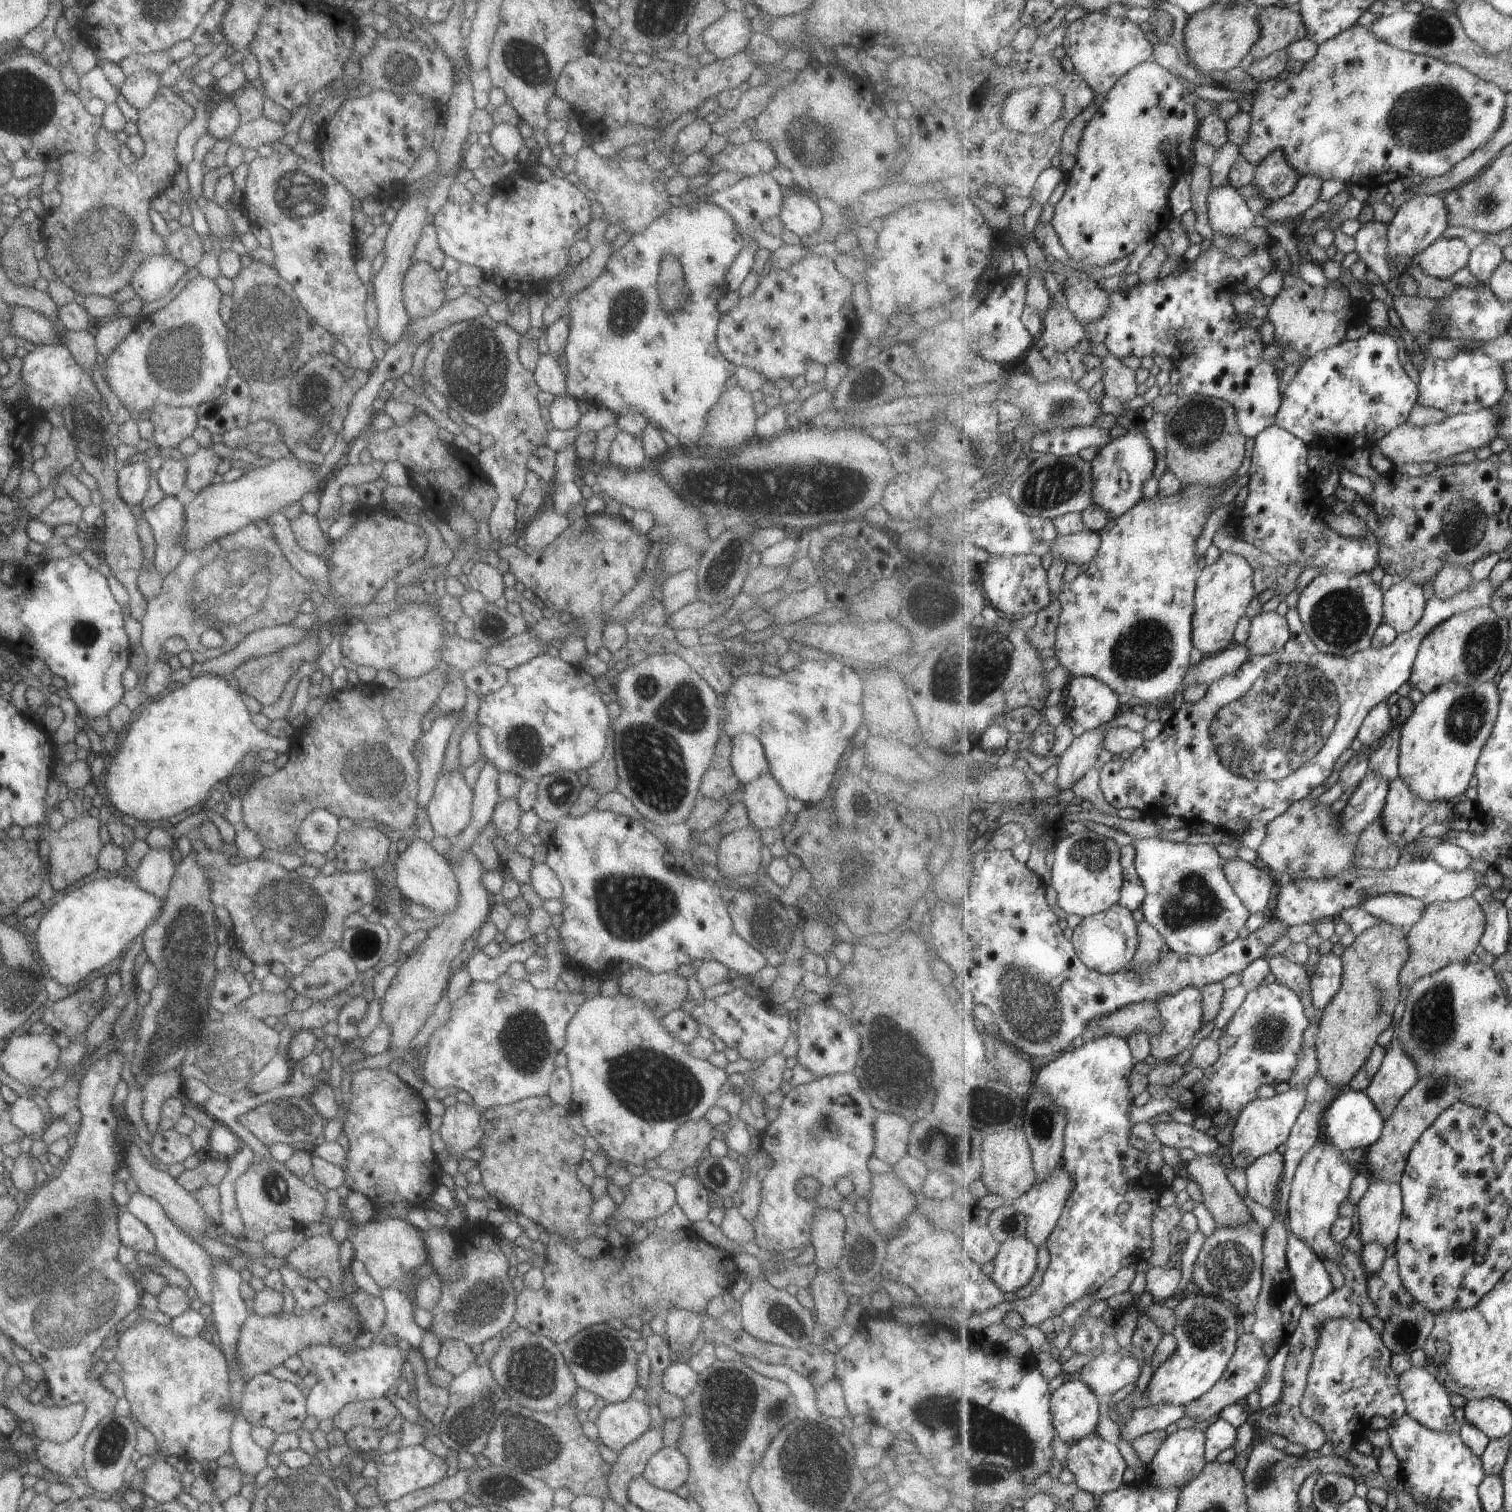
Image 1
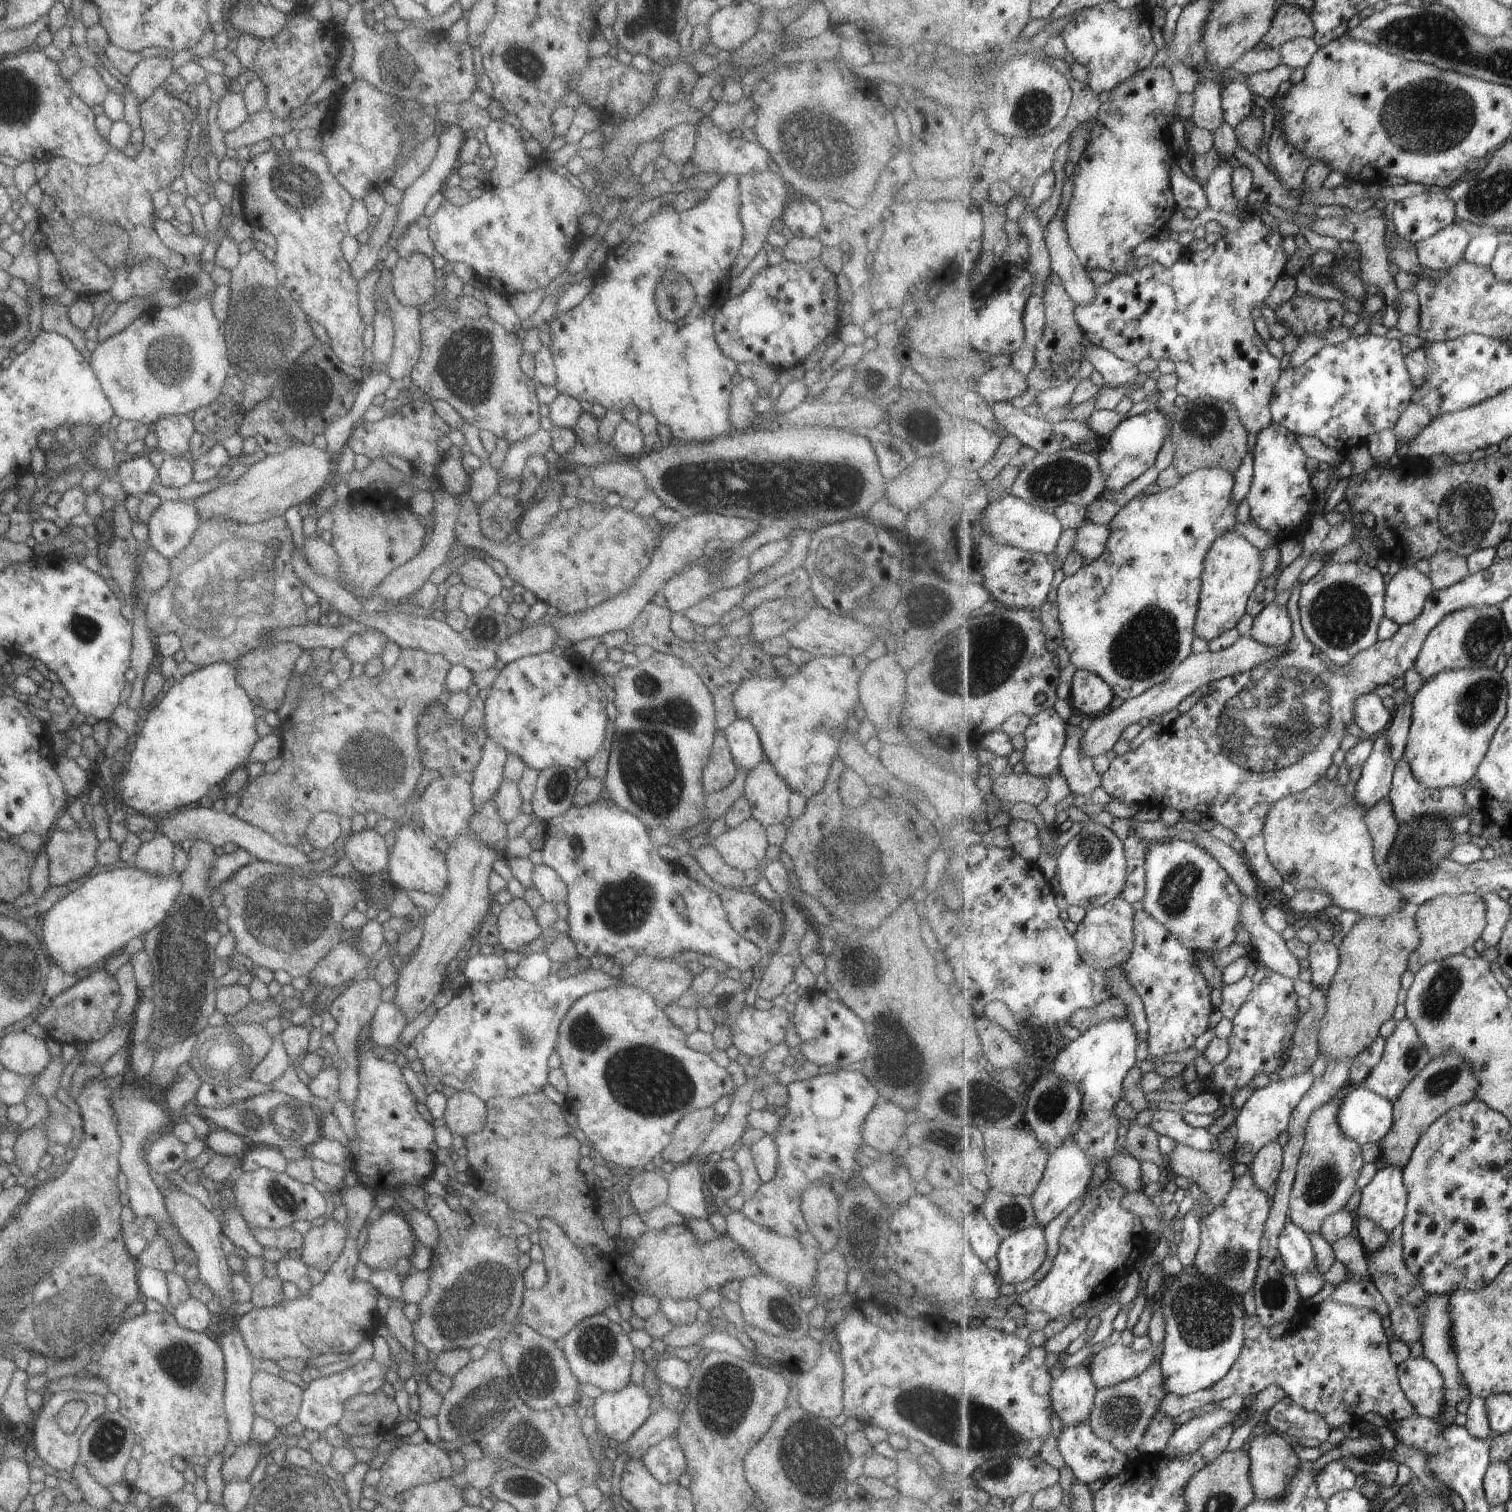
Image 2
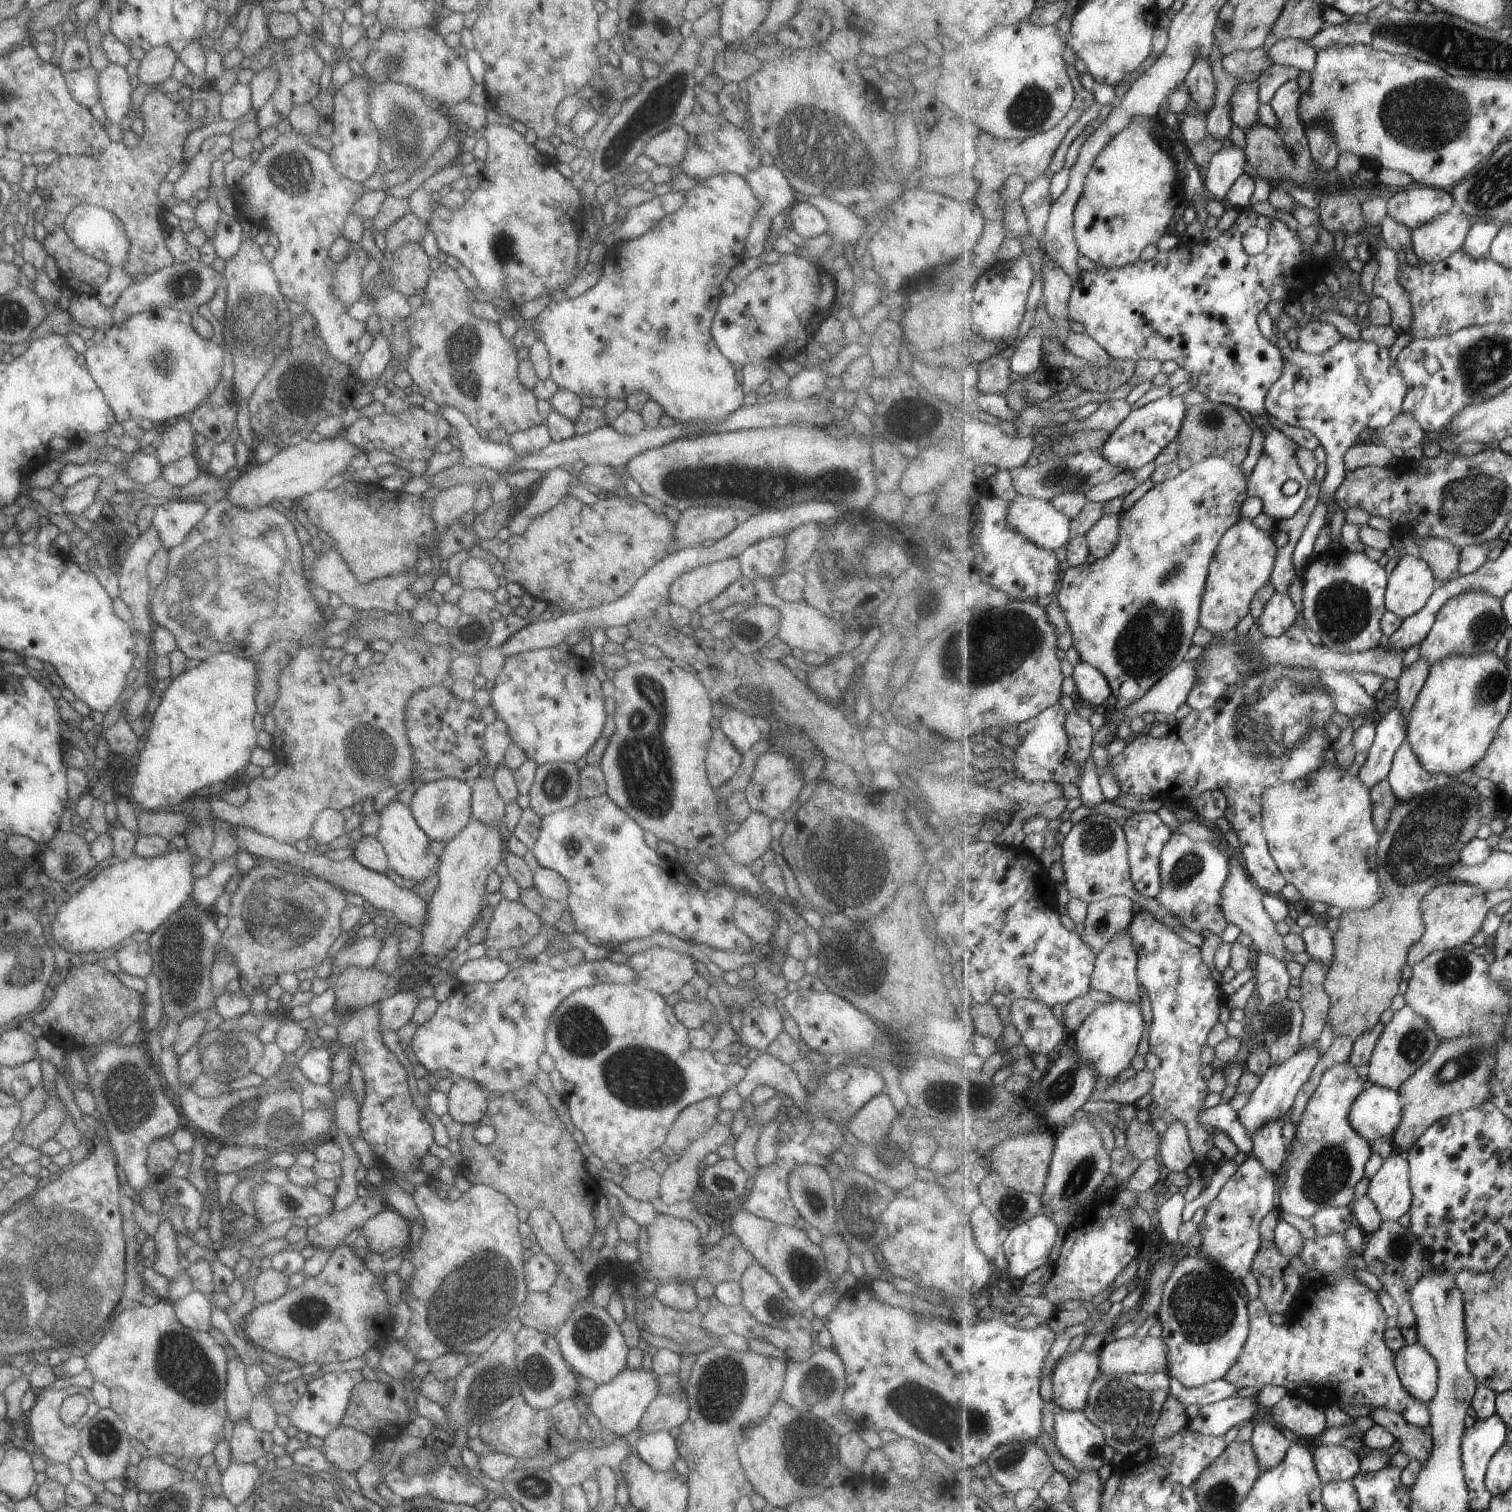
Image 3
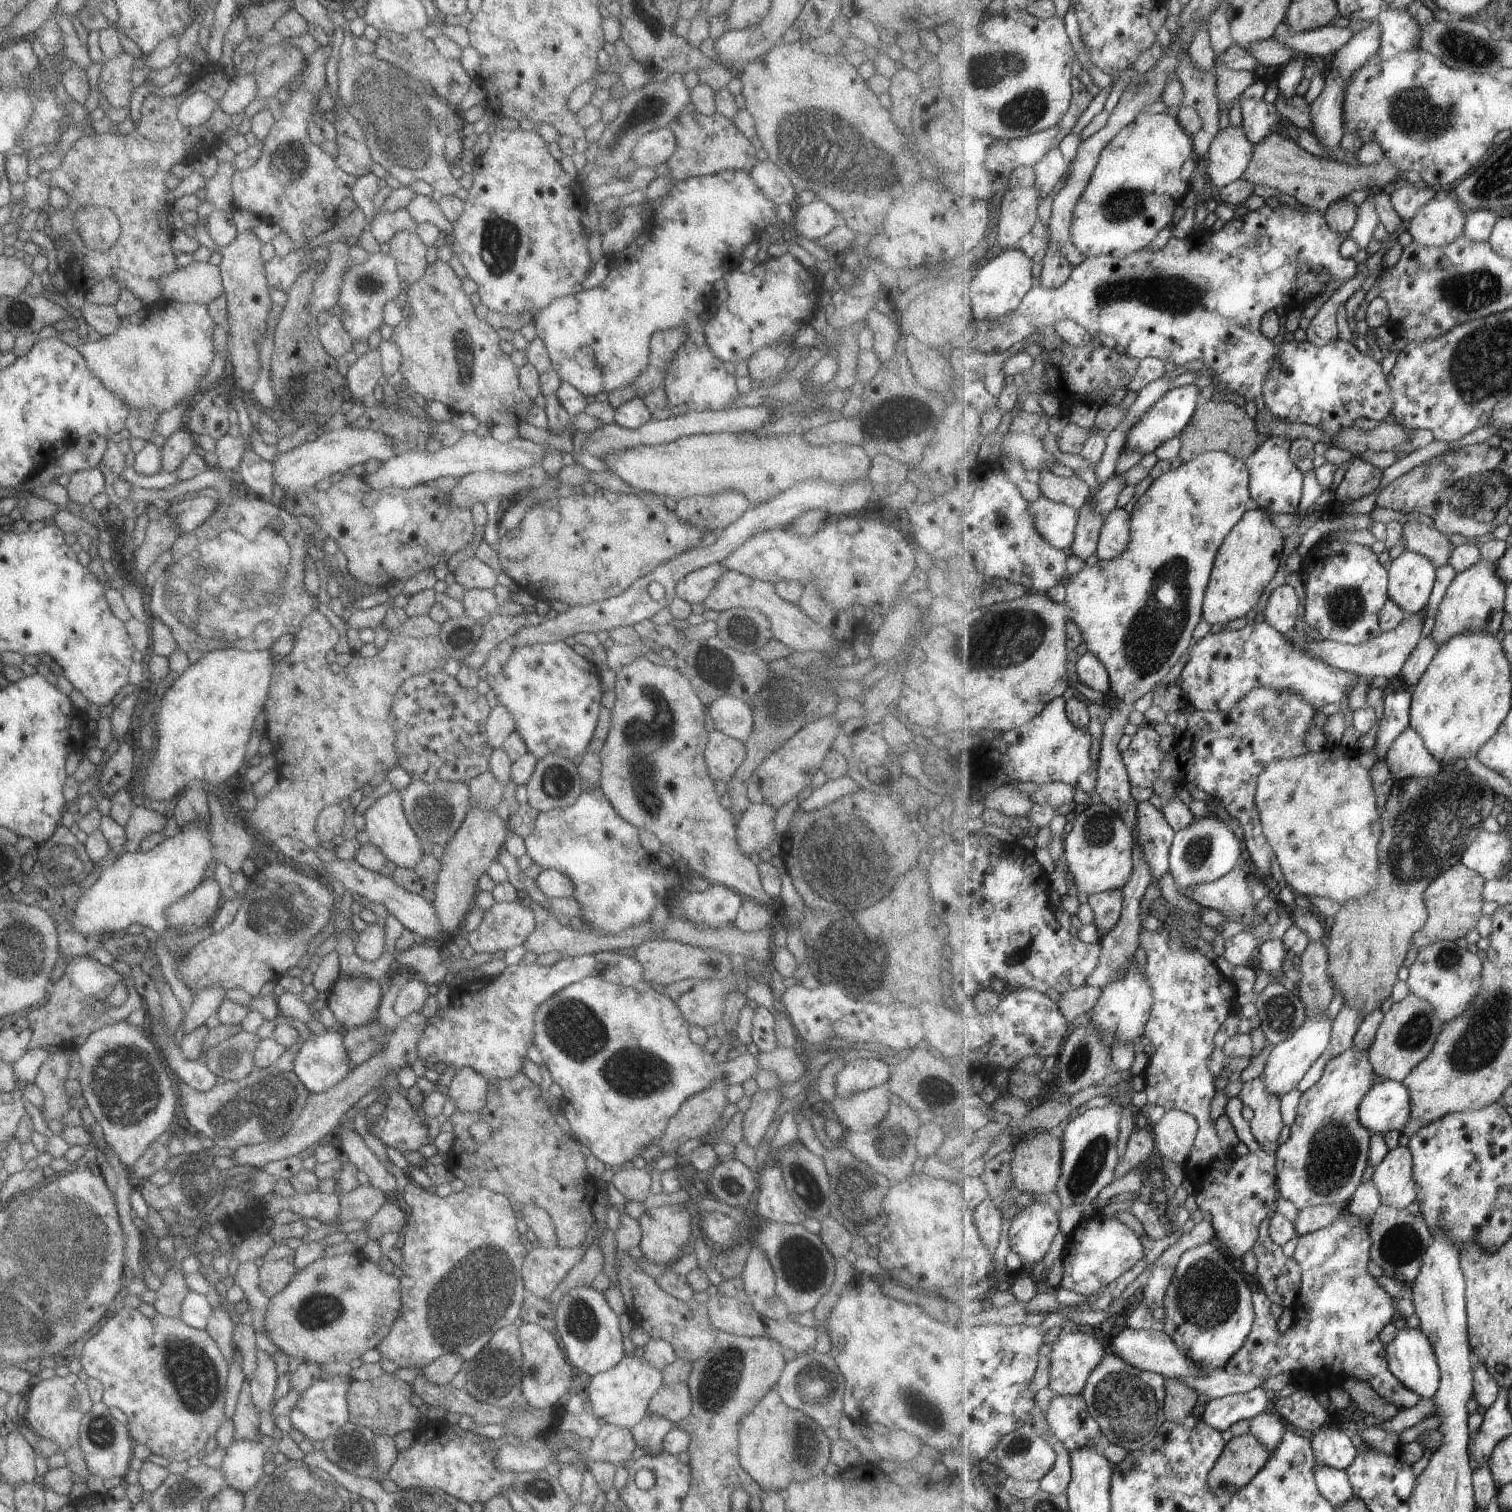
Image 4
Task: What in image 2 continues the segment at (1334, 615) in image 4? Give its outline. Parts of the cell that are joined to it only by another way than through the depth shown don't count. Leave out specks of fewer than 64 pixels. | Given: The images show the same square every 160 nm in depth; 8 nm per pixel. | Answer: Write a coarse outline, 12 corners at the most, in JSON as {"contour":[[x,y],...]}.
{"contour":[[1327,564],[1301,584],[1309,641],[1335,665],[1379,639],[1383,574]]}

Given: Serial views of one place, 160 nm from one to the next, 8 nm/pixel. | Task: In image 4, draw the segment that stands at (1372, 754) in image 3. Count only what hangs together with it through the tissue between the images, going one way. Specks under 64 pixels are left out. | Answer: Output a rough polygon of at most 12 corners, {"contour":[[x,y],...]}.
{"contour":[[1409,690],[1388,694],[1374,751],[1385,761],[1392,742],[1409,728]]}

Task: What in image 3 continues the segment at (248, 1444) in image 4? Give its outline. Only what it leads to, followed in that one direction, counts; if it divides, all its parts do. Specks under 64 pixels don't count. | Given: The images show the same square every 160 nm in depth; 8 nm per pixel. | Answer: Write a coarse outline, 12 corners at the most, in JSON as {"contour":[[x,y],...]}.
{"contour":[[230,1461],[221,1495],[236,1508],[253,1492],[262,1469]]}

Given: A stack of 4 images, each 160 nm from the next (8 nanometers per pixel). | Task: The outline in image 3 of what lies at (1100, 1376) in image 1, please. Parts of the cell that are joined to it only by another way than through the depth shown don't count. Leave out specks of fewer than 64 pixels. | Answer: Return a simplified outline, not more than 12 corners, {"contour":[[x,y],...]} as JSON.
{"contour":[[1162,1337],[1114,1340],[1100,1374],[1169,1375]]}

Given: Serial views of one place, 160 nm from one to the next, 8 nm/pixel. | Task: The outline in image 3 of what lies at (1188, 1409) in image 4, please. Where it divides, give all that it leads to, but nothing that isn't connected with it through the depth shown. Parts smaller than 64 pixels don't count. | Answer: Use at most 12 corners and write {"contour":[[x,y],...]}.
{"contour":[[1170,1395],[1152,1443],[1172,1438],[1186,1428],[1187,1406]]}

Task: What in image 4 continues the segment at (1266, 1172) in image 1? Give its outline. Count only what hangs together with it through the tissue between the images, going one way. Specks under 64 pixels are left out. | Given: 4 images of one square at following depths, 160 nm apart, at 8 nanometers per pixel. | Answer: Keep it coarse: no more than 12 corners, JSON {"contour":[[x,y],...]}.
{"contour":[[1262,1074],[1237,1096],[1255,1112],[1250,1123],[1262,1149],[1282,1143],[1281,1099]]}

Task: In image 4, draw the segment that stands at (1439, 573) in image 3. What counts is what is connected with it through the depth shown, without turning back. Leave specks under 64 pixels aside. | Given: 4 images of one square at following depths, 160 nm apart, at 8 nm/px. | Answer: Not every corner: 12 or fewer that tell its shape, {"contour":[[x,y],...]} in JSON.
{"contour":[[1407,515],[1403,534],[1410,551],[1437,568],[1456,548],[1445,533]]}

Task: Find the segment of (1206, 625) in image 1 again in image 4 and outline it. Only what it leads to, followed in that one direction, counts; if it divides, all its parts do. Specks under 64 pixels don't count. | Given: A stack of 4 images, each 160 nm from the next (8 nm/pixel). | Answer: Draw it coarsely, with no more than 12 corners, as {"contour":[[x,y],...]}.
{"contour":[[1259,506],[1220,546],[1202,615],[1227,624],[1258,606],[1283,558]]}

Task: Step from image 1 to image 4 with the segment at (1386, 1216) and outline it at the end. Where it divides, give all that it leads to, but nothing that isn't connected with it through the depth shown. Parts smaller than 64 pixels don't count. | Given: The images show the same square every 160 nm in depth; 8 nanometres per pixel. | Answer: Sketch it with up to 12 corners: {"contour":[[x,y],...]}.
{"contour":[[1402,1141],[1371,1180],[1382,1204],[1417,1201],[1414,1156]]}

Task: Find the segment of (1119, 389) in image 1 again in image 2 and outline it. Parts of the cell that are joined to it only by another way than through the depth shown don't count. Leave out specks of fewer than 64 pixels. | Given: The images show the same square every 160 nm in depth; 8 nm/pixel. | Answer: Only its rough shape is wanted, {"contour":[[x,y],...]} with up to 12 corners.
{"contour":[[1096,345],[1083,358],[1115,388],[1139,374],[1135,364]]}

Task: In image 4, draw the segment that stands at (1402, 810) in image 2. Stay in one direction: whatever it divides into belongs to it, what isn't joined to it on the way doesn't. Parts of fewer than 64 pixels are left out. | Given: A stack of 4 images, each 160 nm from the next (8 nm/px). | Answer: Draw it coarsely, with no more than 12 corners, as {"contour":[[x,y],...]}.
{"contour":[[1410,727],[1386,761],[1395,782],[1437,776],[1445,768]]}

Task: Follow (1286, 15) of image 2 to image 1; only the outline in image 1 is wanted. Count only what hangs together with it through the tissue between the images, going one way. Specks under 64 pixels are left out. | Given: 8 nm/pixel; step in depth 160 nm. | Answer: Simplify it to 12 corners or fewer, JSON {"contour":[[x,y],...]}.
{"contour":[[1292,6],[1259,7],[1254,59],[1308,38]]}

